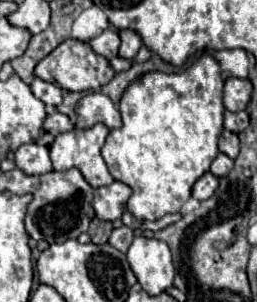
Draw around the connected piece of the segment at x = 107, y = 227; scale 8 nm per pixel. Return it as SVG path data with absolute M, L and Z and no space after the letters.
M92 219L90 229L88 229L88 235L92 237L94 243L98 243L98 245L108 243L110 233L112 233L112 223L108 223L108 221L100 221L100 219Z

